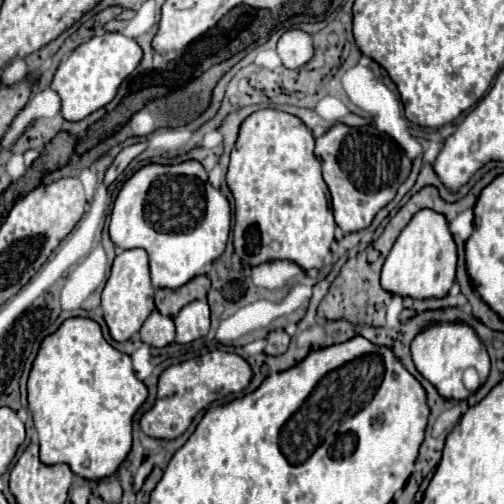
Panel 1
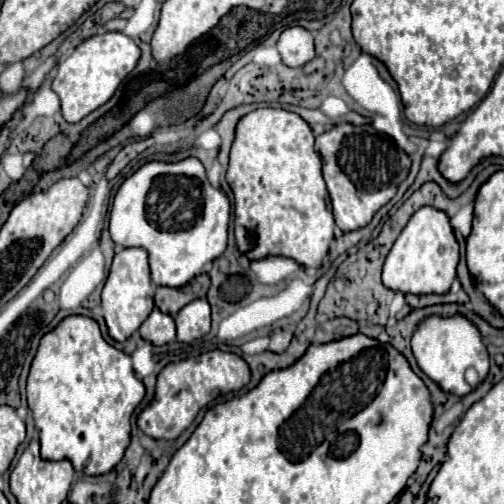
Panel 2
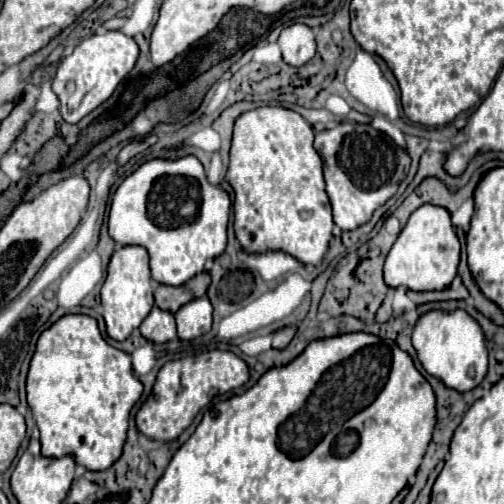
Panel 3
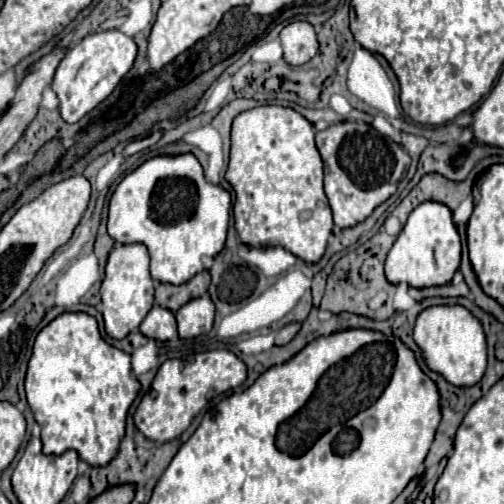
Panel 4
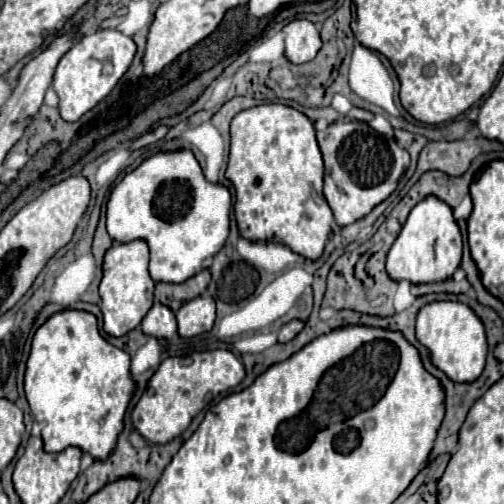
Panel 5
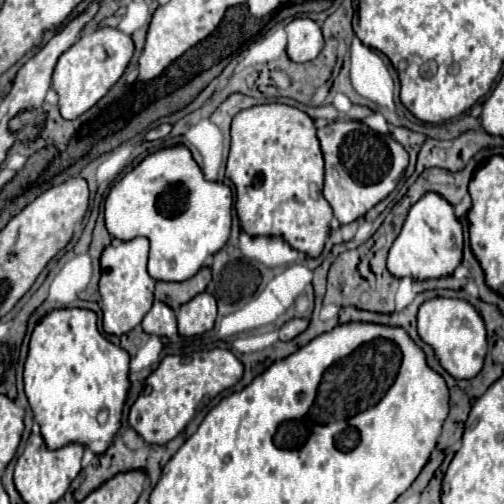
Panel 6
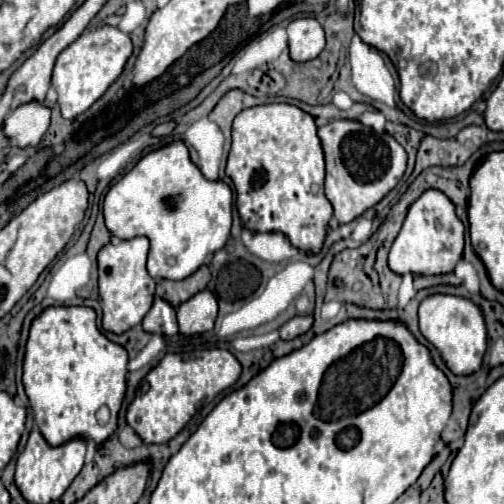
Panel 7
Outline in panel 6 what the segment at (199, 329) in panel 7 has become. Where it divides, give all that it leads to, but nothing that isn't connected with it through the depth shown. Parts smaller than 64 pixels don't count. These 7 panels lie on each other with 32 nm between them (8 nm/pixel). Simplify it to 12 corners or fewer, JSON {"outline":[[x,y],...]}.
{"outline":[[202,292],[178,308],[178,332],[212,330],[216,300]]}

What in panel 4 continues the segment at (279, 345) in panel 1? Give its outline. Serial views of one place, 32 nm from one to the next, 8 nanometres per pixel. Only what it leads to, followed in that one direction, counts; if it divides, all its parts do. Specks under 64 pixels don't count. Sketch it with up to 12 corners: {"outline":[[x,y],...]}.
{"outline":[[290,322],[276,334],[276,344],[288,344],[300,330],[298,322]]}

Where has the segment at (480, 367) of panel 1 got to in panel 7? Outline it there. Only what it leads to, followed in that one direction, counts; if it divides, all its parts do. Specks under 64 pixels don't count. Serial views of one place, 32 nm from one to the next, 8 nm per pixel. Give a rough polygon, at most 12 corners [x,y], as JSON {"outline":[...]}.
{"outline":[[452,294],[420,304],[420,330],[454,374],[486,352],[480,306]]}

